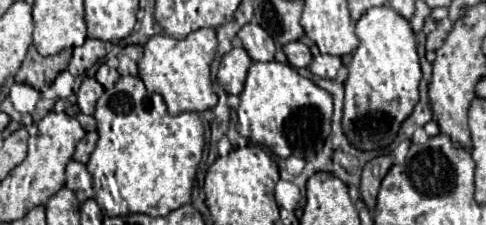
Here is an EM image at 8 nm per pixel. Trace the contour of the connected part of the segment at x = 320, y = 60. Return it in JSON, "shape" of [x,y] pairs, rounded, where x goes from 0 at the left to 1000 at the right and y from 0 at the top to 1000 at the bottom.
{"shape":[[[650,244],[638,280],[638,316],[654,342],[675,342],[675,351],[691,351],[695,307],[704,298],[700,253],[687,244]]]}

